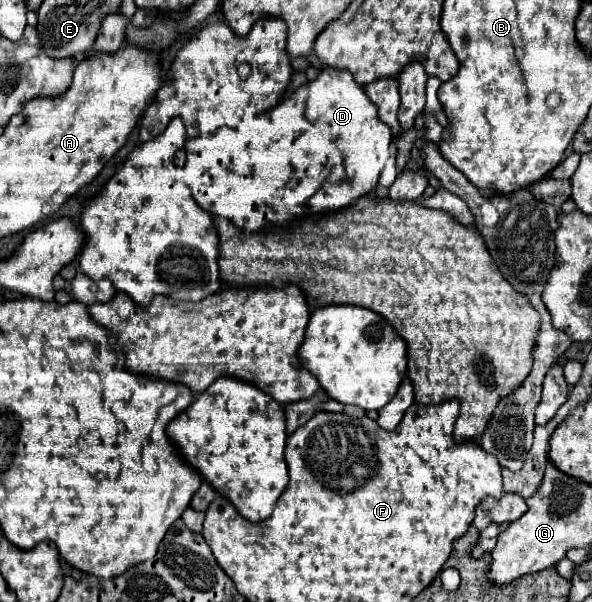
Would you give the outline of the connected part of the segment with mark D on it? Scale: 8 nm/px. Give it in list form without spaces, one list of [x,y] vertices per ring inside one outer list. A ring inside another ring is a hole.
[[[325,67],[317,79],[301,85],[297,91],[293,93],[283,93],[283,99],[279,99],[279,103],[275,105],[275,109],[265,111],[263,115],[255,115],[251,121],[247,121],[241,127],[223,127],[211,135],[199,135],[195,139],[187,139],[185,151],[187,151],[187,163],[185,163],[185,174],[179,169],[181,181],[187,183],[187,187],[191,187],[193,191],[193,199],[197,201],[199,207],[203,207],[203,211],[229,219],[231,223],[235,223],[235,227],[247,231],[247,233],[255,233],[255,231],[265,231],[267,225],[271,227],[289,227],[289,223],[293,223],[299,217],[305,217],[309,213],[313,215],[327,215],[327,213],[335,213],[335,211],[343,211],[349,209],[361,195],[369,195],[375,191],[377,183],[379,183],[379,175],[383,171],[383,165],[389,157],[389,143],[391,143],[391,129],[379,121],[377,117],[377,107],[369,101],[369,97],[365,95],[365,89],[359,87],[355,83],[355,79],[351,79],[349,71],[339,71],[333,67]]]

